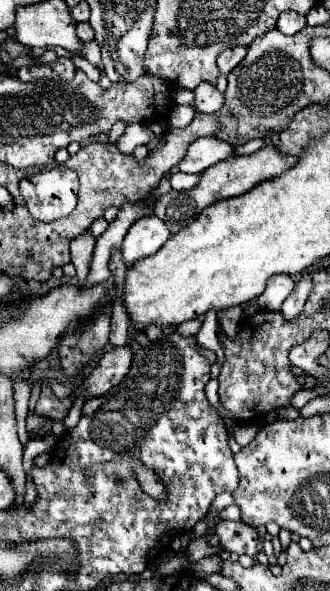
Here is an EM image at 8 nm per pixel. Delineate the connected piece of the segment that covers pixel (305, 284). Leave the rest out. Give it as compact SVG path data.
M310 277L300 279L300 281L296 283L296 289L292 291L292 295L284 301L284 305L282 305L282 315L288 317L290 321L292 321L292 319L298 319L298 317L300 317L300 311L304 309L304 303L306 303L306 297L308 297L310 289L312 289Z

